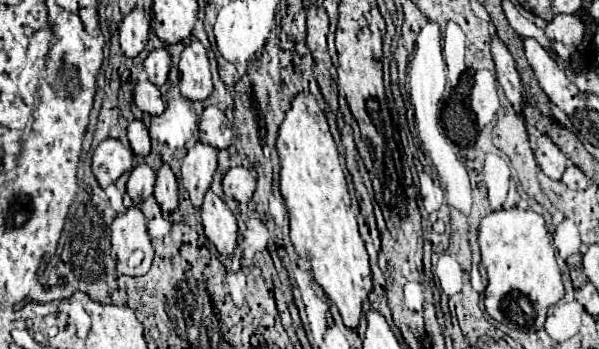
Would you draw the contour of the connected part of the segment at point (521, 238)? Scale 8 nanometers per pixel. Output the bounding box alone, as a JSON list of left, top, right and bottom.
[479,207,565,333]

